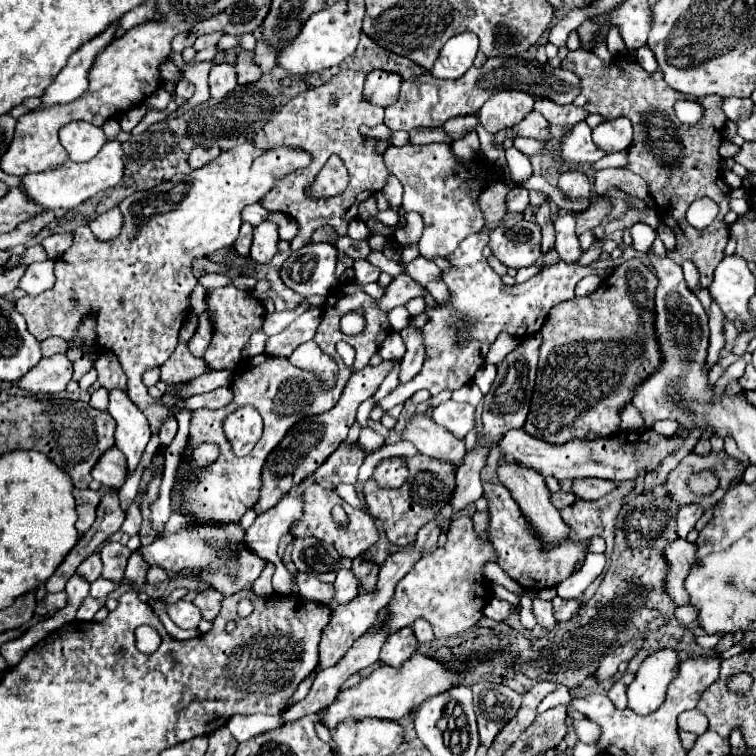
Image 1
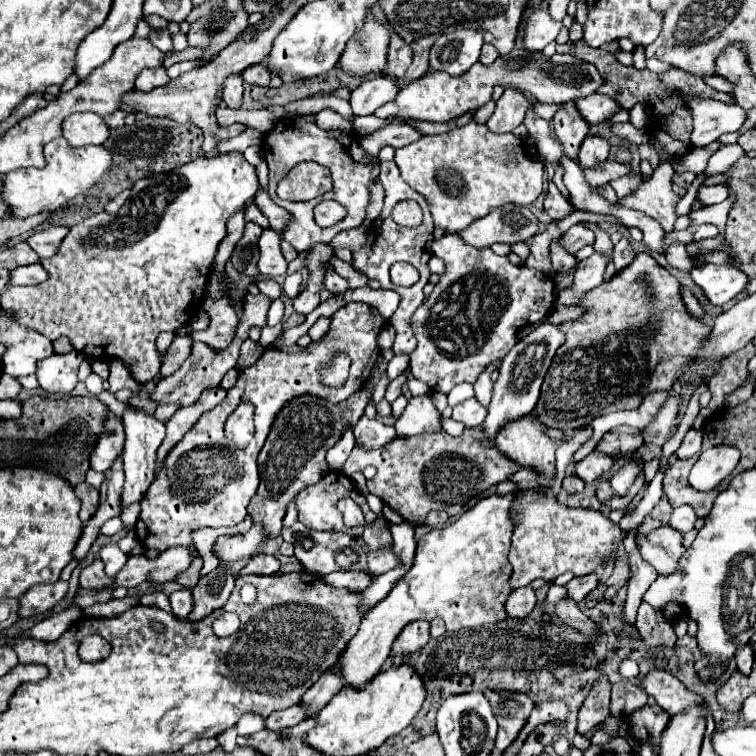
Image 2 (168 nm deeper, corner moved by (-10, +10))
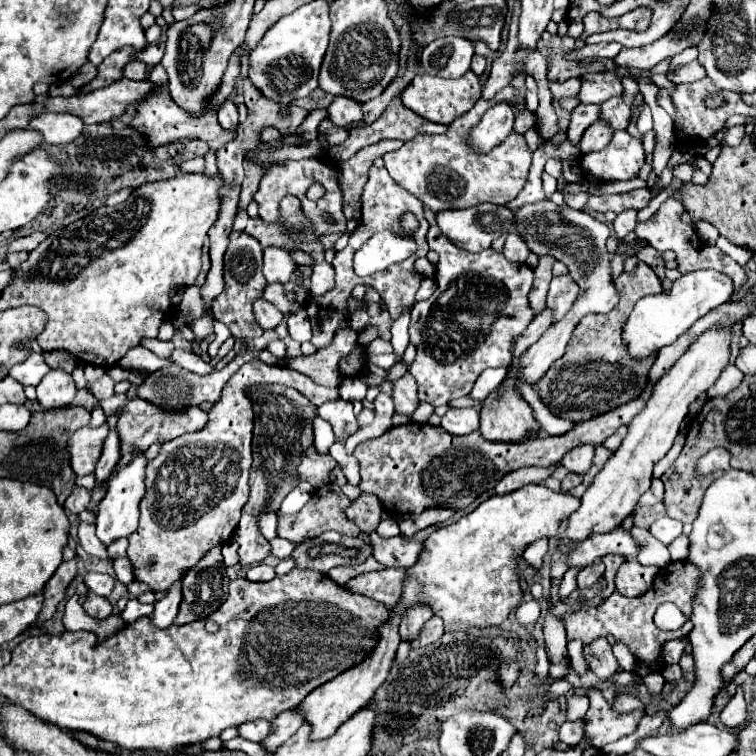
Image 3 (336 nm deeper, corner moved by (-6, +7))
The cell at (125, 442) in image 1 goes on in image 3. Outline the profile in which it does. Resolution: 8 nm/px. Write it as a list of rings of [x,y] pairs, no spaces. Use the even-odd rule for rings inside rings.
[[[142,453],[134,455],[132,463],[124,469],[120,469],[108,483],[108,491],[106,497],[100,501],[98,505],[98,519],[96,519],[96,535],[98,539],[108,547],[110,543],[114,543],[116,539],[122,537],[130,537],[130,533],[134,533],[134,529],[138,527],[138,503],[146,493],[144,487],[144,467],[146,467],[146,459]]]

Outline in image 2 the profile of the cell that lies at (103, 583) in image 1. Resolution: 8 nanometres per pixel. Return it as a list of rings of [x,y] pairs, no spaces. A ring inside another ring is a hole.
[[[114,542],[102,546],[100,558],[102,558],[102,562],[106,564],[106,568],[104,568],[106,576],[112,578],[112,580],[114,580],[114,574],[118,574],[118,570],[122,570],[122,566],[124,566],[126,560],[128,560],[128,556],[126,556]]]

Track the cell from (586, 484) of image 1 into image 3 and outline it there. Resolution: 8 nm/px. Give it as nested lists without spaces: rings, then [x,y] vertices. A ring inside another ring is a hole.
[[[578,445],[578,447],[574,447],[570,453],[566,453],[560,463],[562,463],[570,473],[584,475],[584,473],[590,469],[592,459],[594,459],[594,447],[592,447],[592,445]]]

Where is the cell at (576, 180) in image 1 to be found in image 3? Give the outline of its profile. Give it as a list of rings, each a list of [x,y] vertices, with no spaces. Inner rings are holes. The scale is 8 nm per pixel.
[[[602,119],[594,121],[594,123],[584,131],[584,135],[582,135],[582,139],[580,139],[580,149],[582,149],[582,153],[590,153],[590,151],[604,149],[604,147],[610,143],[612,133],[614,133],[614,131],[610,129],[610,125],[606,125],[606,121],[602,121]]]

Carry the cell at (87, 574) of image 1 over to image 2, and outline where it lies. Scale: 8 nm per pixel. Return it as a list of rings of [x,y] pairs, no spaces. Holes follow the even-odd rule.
[[[94,560],[90,566],[86,566],[80,574],[80,586],[86,588],[86,590],[94,590],[94,588],[102,588],[102,586],[108,586],[112,580],[106,578],[104,574],[104,566],[102,566],[102,560]]]

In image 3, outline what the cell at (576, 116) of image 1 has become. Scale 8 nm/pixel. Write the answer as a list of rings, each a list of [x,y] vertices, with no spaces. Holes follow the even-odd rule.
[[[612,97],[606,103],[602,103],[600,119],[612,125],[612,129],[626,129],[632,119],[632,109],[622,101],[622,97]]]

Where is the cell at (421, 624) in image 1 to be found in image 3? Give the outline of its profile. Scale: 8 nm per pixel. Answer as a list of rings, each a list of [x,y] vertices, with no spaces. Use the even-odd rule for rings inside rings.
[[[434,615],[430,621],[426,621],[426,625],[422,627],[422,633],[410,643],[410,647],[416,649],[416,647],[424,647],[424,645],[436,643],[442,635],[444,635],[444,623],[442,623],[440,617]]]

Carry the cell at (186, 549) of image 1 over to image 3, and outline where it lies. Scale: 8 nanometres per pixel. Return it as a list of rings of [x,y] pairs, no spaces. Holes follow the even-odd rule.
[[[254,565],[246,573],[246,579],[248,581],[270,581],[274,577],[276,577],[274,567],[268,567],[268,565]]]

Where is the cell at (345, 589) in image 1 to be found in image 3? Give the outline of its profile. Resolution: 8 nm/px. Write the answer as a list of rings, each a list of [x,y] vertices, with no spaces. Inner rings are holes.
[[[371,532],[368,537],[374,547],[374,557],[384,567],[412,567],[418,561],[418,555],[424,551],[424,543],[408,539],[408,537],[390,537],[382,539],[376,532]]]

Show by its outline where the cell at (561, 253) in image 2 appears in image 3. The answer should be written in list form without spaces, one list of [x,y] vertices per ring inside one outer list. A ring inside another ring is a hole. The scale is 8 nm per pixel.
[[[560,275],[552,279],[550,291],[546,297],[546,307],[552,311],[552,323],[560,321],[566,315],[576,295],[578,295],[578,285],[574,285],[574,281],[568,275]]]

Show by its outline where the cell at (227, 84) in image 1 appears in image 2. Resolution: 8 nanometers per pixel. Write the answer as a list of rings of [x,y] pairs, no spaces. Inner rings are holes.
[[[230,74],[224,82],[222,90],[222,100],[226,102],[228,108],[238,108],[242,102],[242,76],[240,74]]]

